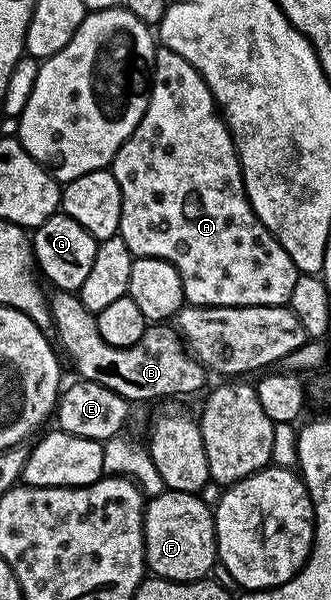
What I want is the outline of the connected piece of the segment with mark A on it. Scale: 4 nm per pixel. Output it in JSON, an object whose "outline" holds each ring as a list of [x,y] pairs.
{"outline":[[[160,46],[155,52],[155,66],[151,77],[151,89],[147,96],[147,108],[133,133],[121,145],[121,149],[111,162],[110,173],[117,181],[121,189],[121,221],[119,222],[119,233],[125,241],[125,245],[131,250],[135,257],[157,257],[169,261],[181,273],[181,285],[183,286],[183,298],[193,307],[281,307],[290,300],[293,293],[293,285],[300,277],[300,271],[293,265],[289,253],[281,249],[281,245],[265,229],[265,225],[253,213],[250,201],[247,200],[243,174],[239,164],[239,155],[235,152],[235,142],[231,140],[231,134],[227,124],[223,122],[223,116],[219,114],[219,108],[215,106],[215,98],[205,85],[201,73],[185,61],[173,49]]]}

